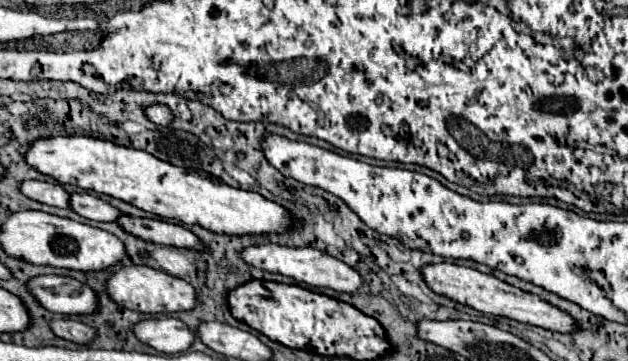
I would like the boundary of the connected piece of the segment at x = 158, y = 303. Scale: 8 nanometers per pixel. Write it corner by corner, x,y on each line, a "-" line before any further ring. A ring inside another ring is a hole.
124,266
108,280
108,294
124,308
148,314
172,314
178,310
192,310
200,304
198,294
190,282
150,266

